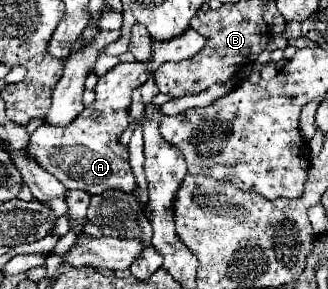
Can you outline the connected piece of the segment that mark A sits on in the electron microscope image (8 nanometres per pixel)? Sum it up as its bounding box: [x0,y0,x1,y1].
[28,63,146,201]

